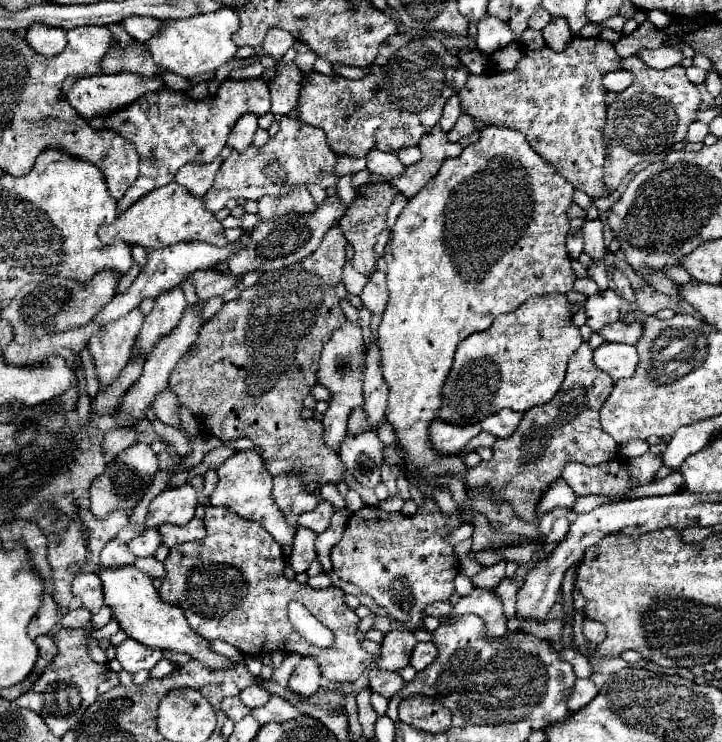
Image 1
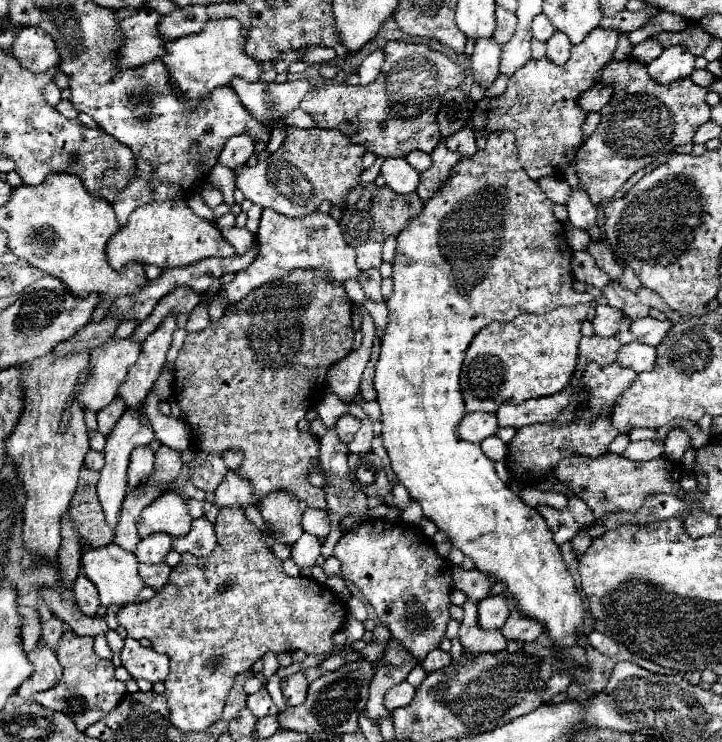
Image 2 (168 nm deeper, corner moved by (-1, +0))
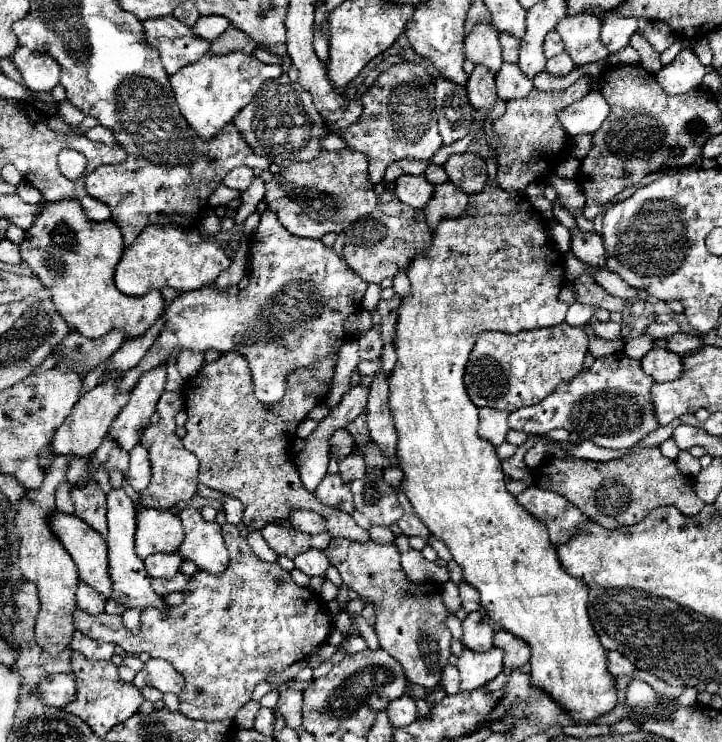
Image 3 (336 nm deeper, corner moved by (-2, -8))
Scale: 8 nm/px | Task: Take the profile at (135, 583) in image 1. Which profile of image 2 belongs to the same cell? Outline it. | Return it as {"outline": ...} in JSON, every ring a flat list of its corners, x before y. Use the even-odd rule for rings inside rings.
{"outline":[[83,542,83,548,81,548,81,570,97,586,101,604,105,608,111,608,113,604,117,608,121,608,121,606,139,602,137,594,143,590,143,580,137,574,137,566,139,566,137,556,133,552,125,552,123,548,117,548,117,544,113,544,113,542,103,546,103,548,91,548,87,542]]}

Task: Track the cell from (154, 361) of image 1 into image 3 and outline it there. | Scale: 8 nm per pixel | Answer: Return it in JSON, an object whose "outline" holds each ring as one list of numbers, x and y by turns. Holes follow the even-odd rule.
{"outline":[[112,488,106,494,108,502,108,564,110,564,110,578,114,584,114,592,110,600,106,600,106,614,122,614,124,608,146,608,156,606,166,610,168,606,162,602,162,598,152,590,150,578,144,566,144,560,136,554,134,546,134,532,136,532,136,512,134,502,128,498,124,488]]}

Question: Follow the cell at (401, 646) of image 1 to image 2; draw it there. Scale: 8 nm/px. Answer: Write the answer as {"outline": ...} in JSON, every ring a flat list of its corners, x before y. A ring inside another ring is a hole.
{"outline":[[391,640,385,658,377,664,377,674,369,688,369,702,365,708,365,714,377,724,381,718,391,718,391,712,383,706,385,692,393,688,395,684,401,684,407,674,417,666,417,660,405,652,405,648]]}

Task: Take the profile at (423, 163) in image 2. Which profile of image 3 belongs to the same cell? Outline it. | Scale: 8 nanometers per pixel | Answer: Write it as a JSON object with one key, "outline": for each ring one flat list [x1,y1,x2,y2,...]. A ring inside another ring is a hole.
{"outline":[[430,164,424,172,424,178,430,182,430,184,442,184,442,180,448,180,446,172,442,166,436,166,436,164]]}

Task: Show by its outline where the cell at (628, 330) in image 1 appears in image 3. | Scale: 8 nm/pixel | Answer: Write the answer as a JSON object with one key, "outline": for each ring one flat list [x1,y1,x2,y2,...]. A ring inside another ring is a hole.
{"outline":[[676,332,672,336,666,336,666,350,676,352,676,354,686,354,686,352,694,352,702,346,702,340,698,336,692,334,684,334,684,332]]}

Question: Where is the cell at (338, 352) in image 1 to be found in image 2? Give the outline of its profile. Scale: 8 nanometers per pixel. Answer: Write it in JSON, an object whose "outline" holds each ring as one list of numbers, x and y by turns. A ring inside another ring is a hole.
{"outline":[[327,430,327,434,319,440,319,466,321,466,321,474,325,478,325,496,327,496,327,504,329,504,329,517,331,531,327,536,325,543,322,545,321,554,327,559,342,536,338,527,339,520,347,514,359,514,359,516,371,516,371,510,367,508,367,496,363,492,359,492,355,486,351,486,349,482,349,466,347,466,347,446,337,438,337,434,333,430]]}

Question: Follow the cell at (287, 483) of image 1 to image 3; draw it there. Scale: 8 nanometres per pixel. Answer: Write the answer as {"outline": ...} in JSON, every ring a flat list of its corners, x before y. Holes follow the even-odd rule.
{"outline":[[290,522,286,524,266,524,262,530,264,540,268,542,268,546,272,550,276,550,276,554,294,558,298,552,304,552,306,548,310,548,310,534,302,532,300,528,292,526]]}

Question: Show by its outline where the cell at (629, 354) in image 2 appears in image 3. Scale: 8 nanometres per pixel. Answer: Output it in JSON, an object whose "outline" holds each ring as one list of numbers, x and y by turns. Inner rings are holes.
{"outline":[[652,348,646,356,640,358,640,368,656,382,670,382,682,374,680,356,668,352,666,348]]}

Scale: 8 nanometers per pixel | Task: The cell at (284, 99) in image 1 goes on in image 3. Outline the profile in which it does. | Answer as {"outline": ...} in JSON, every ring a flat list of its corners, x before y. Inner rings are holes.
{"outline":[[326,134,326,138,322,138,320,140,320,146,324,148,324,150,340,150,340,148,344,148,346,144,344,144,344,140,340,138,340,136,336,136,336,134]]}

